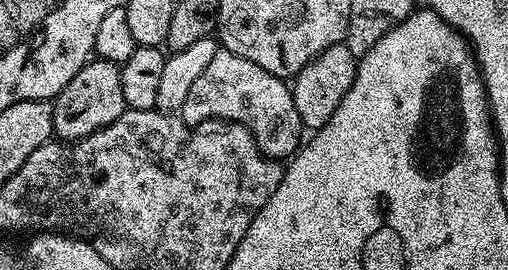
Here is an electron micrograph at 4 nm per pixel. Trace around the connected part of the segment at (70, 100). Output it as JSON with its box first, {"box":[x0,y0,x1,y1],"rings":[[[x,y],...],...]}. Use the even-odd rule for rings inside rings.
{"box":[53,57,128,141],"rings":[[[98,57],[92,58],[79,72],[61,89],[53,102],[54,134],[63,141],[74,141],[91,135],[97,129],[117,121],[124,111],[128,110],[125,93],[121,93],[120,64],[110,63]]]}

